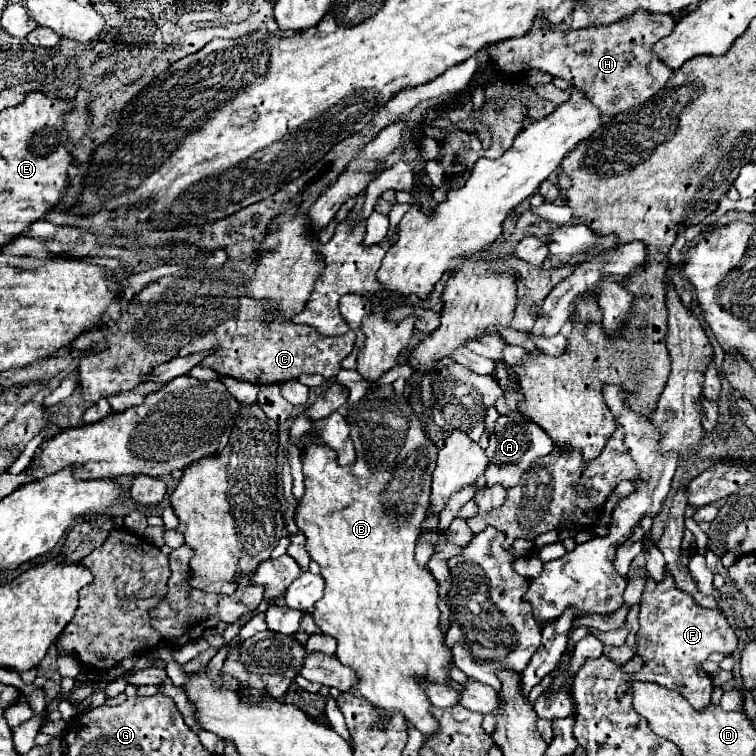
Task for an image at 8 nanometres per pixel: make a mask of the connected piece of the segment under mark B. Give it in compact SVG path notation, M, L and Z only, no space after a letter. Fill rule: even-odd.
M373 384L367 394L357 402L357 404L349 404L347 412L345 412L345 420L349 420L351 426L351 438L355 444L355 452L357 452L357 460L351 466L339 466L337 464L337 454L331 448L325 448L325 444L309 444L309 448L303 448L301 452L301 462L303 462L303 474L305 474L305 494L299 500L297 508L295 508L295 524L299 526L299 530L305 534L307 538L307 552L311 556L311 560L315 560L321 566L321 576L325 580L325 594L323 598L315 604L315 624L321 628L323 634L331 636L337 640L337 658L341 664L353 668L359 674L359 684L355 686L355 692L361 694L365 700L369 700L371 704L375 704L377 708L383 710L399 710L403 712L405 720L415 726L417 730L421 730L425 736L433 736L439 728L433 716L429 716L429 698L423 692L423 688L417 684L415 676L425 676L431 682L439 682L439 684L449 684L449 664L451 664L451 652L445 646L445 634L439 630L439 608L437 608L437 596L439 596L439 584L433 578L433 574L429 572L429 568L423 568L415 562L415 540L421 534L421 522L425 518L427 506L429 506L429 496L431 496L431 474L435 468L435 458L437 458L437 446L429 440L429 436L425 434L425 428L421 424L421 420L415 414L407 414L401 410L403 406L403 396L397 396L391 384Z

